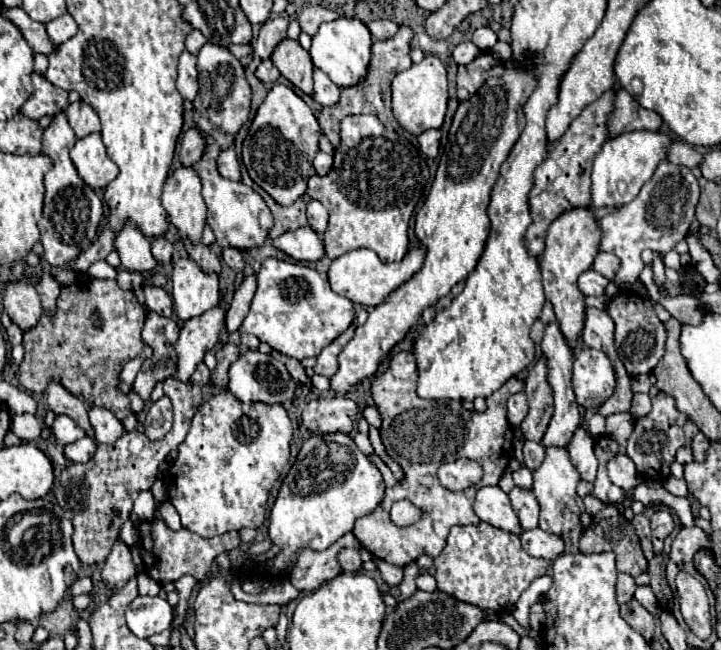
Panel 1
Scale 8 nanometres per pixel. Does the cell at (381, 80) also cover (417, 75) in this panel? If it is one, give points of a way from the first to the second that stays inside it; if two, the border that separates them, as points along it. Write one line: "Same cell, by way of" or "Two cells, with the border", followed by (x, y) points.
Two cells, with the border (397, 127), (394, 114), (392, 114), (392, 82), (401, 71), (410, 69), (412, 64)

